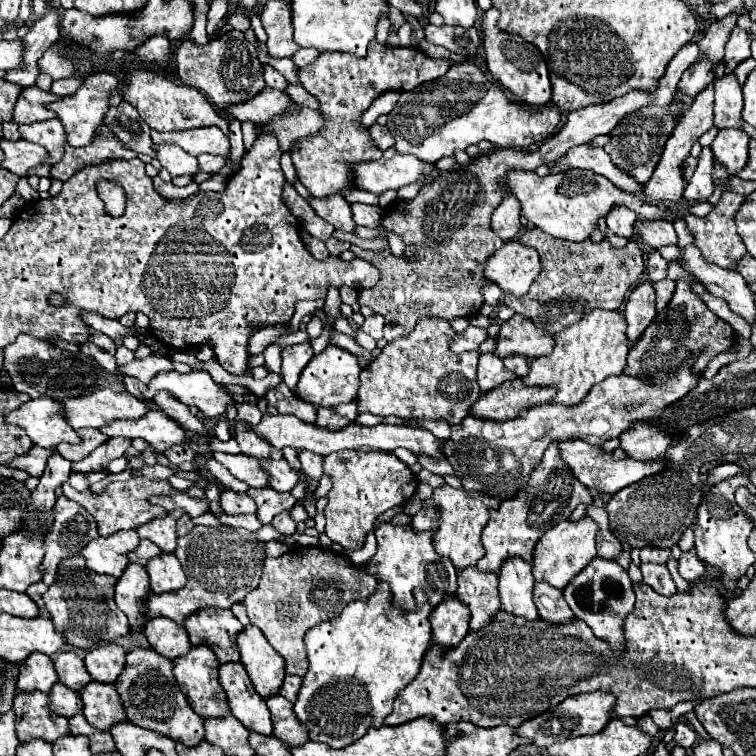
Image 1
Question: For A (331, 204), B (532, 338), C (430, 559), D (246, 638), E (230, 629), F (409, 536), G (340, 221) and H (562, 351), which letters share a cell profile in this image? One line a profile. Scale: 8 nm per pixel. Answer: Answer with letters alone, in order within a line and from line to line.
A G
B
C F
D
E
H

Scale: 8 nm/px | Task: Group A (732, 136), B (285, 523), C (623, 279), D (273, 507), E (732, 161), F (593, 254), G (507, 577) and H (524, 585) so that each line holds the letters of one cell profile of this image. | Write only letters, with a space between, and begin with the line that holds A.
A E
B
C F
D
G H

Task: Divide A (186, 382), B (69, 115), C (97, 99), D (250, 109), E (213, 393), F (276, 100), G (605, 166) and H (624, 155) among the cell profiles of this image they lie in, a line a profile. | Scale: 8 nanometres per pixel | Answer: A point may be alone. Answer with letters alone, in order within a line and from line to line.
A E
B C
D F
G
H

